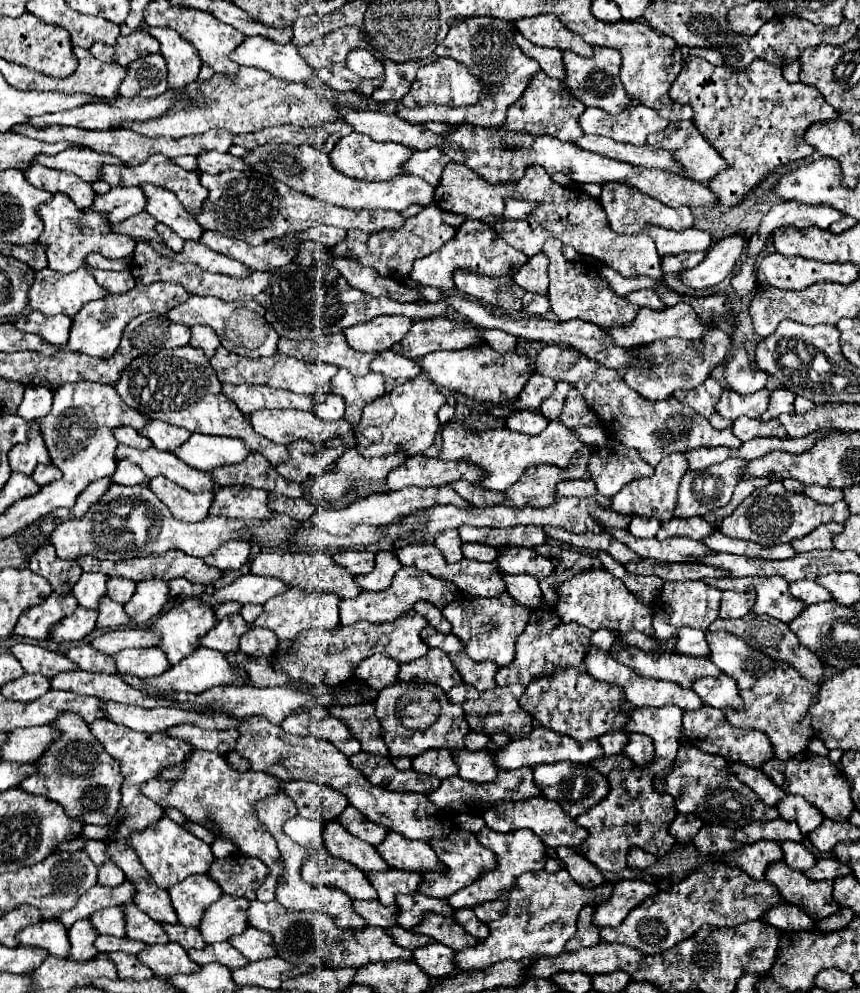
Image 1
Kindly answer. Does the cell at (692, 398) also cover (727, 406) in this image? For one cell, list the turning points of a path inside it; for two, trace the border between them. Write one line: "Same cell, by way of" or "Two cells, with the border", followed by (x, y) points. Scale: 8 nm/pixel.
Two cells, with the border (723, 389), (722, 396), (720, 397), (720, 400), (716, 403), (715, 410), (716, 413), (719, 413), (722, 417), (732, 420), (733, 422)

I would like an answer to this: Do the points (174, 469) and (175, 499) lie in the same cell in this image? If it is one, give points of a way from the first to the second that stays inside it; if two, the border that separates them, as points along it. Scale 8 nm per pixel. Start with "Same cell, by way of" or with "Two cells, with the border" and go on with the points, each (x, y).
Two cells, with the border (148, 481), (157, 476), (164, 476), (166, 479), (177, 483), (180, 487), (192, 493), (215, 490)

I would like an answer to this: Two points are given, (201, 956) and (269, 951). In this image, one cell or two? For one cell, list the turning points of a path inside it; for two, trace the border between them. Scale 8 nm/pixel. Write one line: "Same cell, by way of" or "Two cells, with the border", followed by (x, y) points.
Two cells, with the border (228, 942), (244, 957), (247, 957), (249, 962)

